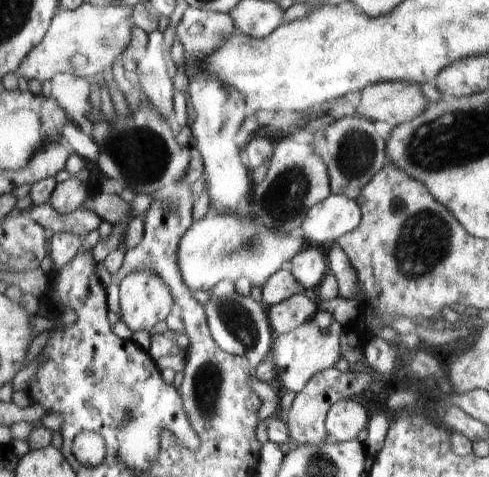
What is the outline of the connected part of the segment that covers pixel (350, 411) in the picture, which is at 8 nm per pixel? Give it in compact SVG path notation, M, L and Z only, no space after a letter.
M354 399L336 402L328 410L325 419L328 435L337 442L357 439L362 428L366 429L366 424L369 424L366 412Z

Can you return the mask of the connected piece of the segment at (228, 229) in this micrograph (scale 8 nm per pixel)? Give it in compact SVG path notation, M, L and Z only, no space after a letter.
M219 213L194 221L179 244L176 264L192 291L209 292L224 280L236 286L236 282L243 277L250 281L252 288L262 288L280 269L289 265L307 244L302 226L294 232L282 232L267 228L254 216L240 218L238 214L224 216Z

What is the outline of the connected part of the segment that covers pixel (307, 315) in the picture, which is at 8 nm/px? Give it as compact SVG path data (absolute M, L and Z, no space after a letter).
M296 294L268 308L267 316L273 334L287 334L312 320L317 307L305 294Z

